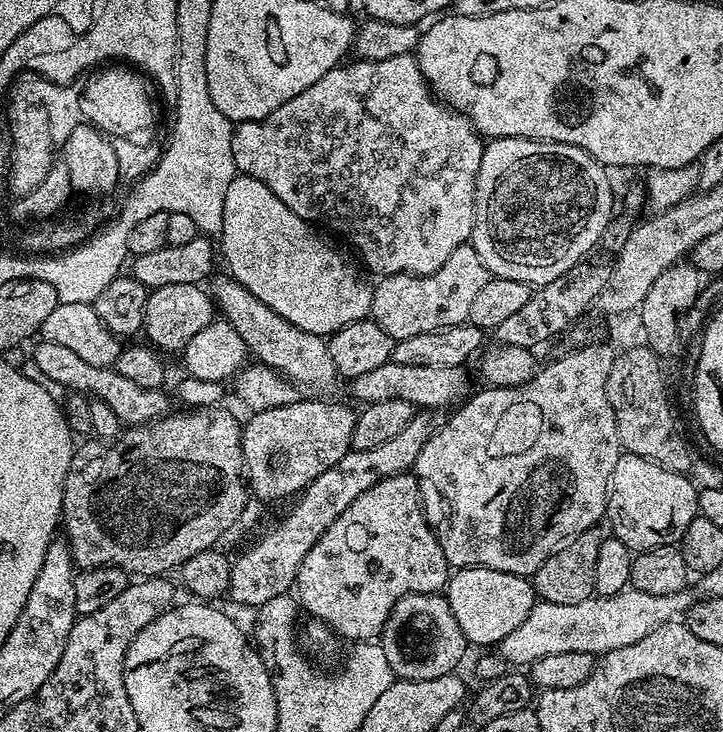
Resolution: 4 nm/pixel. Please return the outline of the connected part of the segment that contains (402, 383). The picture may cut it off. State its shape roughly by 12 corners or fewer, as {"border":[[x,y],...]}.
{"border":[[389,360],[350,381],[361,405],[401,400],[418,410],[463,404],[464,366]]}

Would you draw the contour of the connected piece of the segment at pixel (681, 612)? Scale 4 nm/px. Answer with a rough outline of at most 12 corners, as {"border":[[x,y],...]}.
{"border":[[629,586],[574,606],[538,602],[502,638],[509,666],[638,642],[683,617],[685,590]]}

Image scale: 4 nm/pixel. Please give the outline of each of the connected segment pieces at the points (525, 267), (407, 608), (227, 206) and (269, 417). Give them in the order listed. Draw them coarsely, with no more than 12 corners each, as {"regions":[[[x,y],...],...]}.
{"regions":[[[493,137],[471,246],[540,287],[601,243],[611,176],[580,147]],[[438,592],[403,596],[378,642],[393,677],[453,675],[470,648]],[[256,176],[218,234],[227,271],[327,338],[373,285]],[[328,398],[253,411],[244,475],[295,497],[353,451],[358,415]]]}

